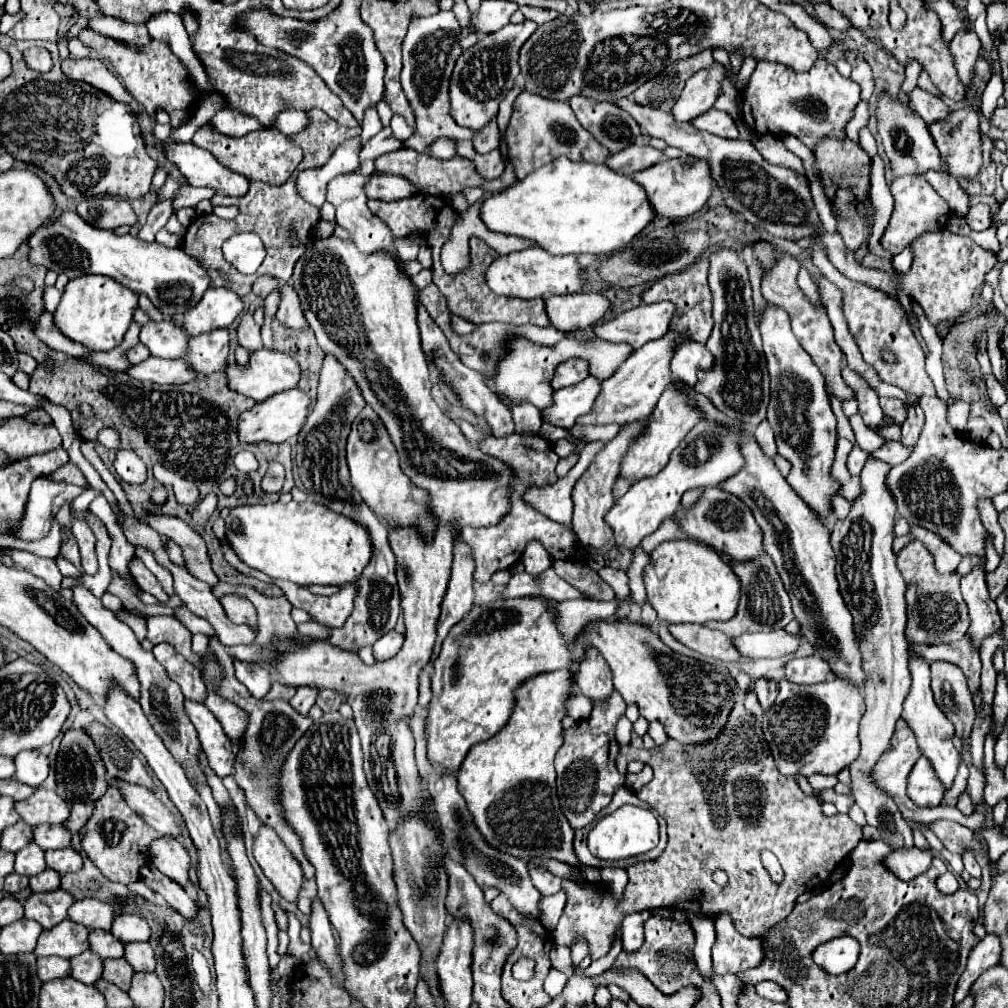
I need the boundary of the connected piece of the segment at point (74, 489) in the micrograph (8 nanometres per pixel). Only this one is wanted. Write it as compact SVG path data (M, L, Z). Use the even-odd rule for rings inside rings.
M37 478L31 484L31 492L25 504L25 512L15 528L11 528L11 536L33 542L41 540L49 534L51 518L57 514L59 506L67 500L71 502L79 494L83 494L89 486L73 486L73 484L55 484L43 478Z

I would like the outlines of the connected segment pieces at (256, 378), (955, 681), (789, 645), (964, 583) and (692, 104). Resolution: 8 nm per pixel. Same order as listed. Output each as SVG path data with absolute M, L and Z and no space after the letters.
M261 348L255 354L251 354L251 368L241 368L239 364L229 364L225 374L229 378L231 390L261 402L261 400L271 398L273 394L295 388L297 382L299 382L299 376L301 376L301 368L299 368L297 360L291 358L291 354L287 354L287 352L275 352L275 350Z
M933 662L931 664L931 690L937 706L955 724L955 734L965 738L971 734L975 722L973 698L967 690L963 672L955 664Z
M785 630L775 632L755 632L755 634L743 634L737 640L733 640L735 648L743 658L781 658L793 654L801 644L803 634L787 634Z
M973 568L969 574L961 578L961 594L969 608L969 618L971 618L967 636L971 644L981 648L983 640L1001 628L999 610L989 596L983 568Z
M715 62L711 68L703 72L695 72L691 76L673 108L673 116L677 122L691 122L699 114L713 108L715 100L719 98L721 82L725 80L723 64Z

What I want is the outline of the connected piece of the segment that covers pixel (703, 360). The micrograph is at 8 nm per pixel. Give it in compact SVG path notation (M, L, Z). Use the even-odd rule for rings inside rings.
M699 342L681 344L671 360L673 376L687 386L695 386L699 370L711 370L711 368L713 368L713 356L707 352L705 344Z

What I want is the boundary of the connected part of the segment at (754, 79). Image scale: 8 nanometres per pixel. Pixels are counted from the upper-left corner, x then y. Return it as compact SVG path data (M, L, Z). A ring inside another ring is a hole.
M817 58L813 68L809 72L803 72L803 74L801 72L791 72L791 68L787 68L785 64L775 64L775 62L769 62L769 60L761 60L741 93L743 106L747 108L747 104L749 105L749 111L743 109L743 113L751 114L749 126L757 134L771 134L771 136L793 134L809 148L815 148L815 144L825 134L843 138L845 136L845 130L843 130L845 122L851 118L851 112L859 102L859 86L853 80L843 78L837 72L837 68L833 64L827 64L823 58Z

